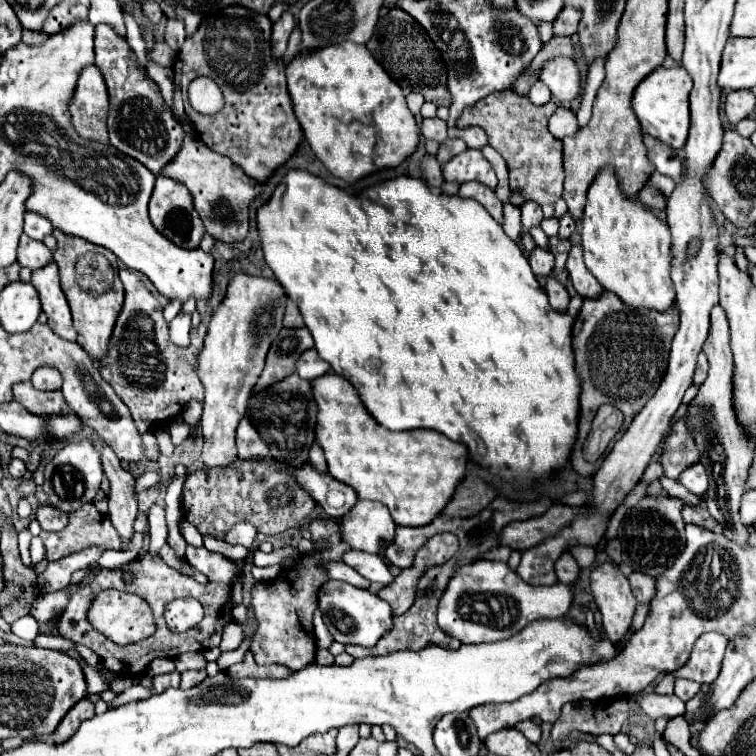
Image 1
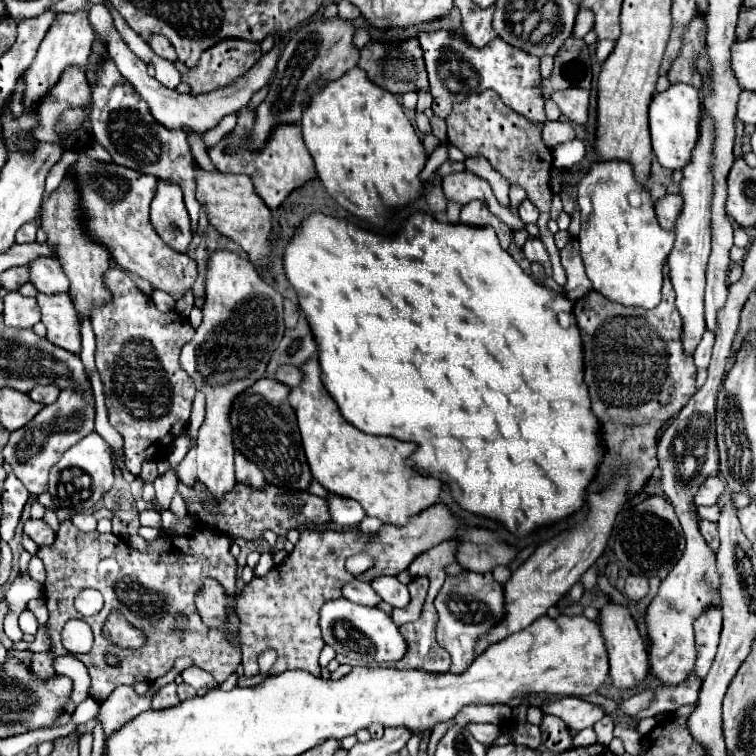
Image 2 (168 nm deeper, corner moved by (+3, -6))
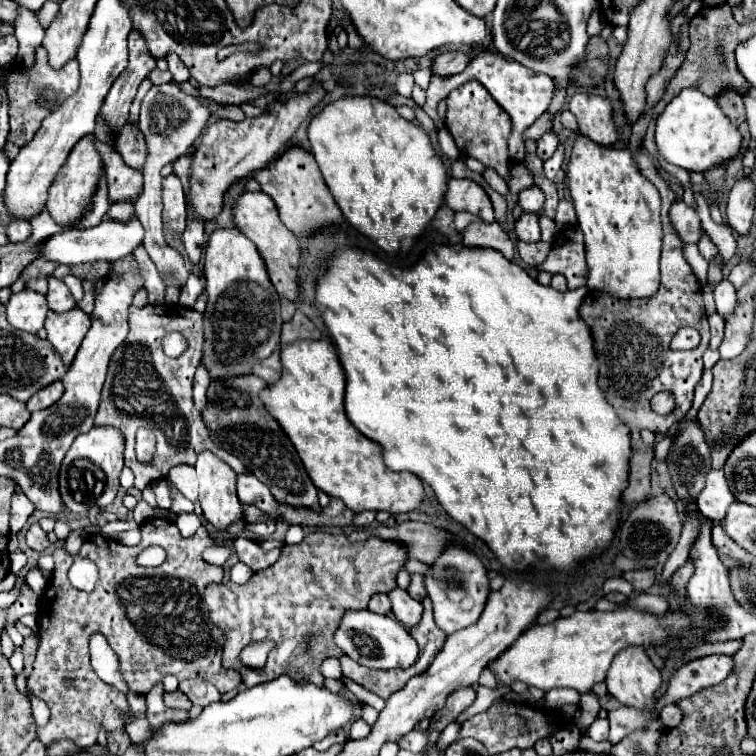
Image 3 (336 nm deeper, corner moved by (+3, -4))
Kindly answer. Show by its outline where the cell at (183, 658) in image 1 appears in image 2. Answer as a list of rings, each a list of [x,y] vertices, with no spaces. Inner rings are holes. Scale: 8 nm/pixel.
[[[188,667],[182,671],[182,681],[186,685],[192,685],[194,689],[200,689],[200,687],[206,687],[206,689],[218,689],[218,683],[214,681],[212,675],[208,675],[204,669],[200,667]]]

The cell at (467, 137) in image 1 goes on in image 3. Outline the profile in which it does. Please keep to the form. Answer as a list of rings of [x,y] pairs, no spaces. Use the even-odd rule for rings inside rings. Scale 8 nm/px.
[[[484,169],[484,173],[482,173],[482,177],[484,177],[484,181],[496,191],[496,193],[500,193],[502,197],[506,197],[508,195],[508,185],[506,185],[506,179],[502,179],[494,169]]]

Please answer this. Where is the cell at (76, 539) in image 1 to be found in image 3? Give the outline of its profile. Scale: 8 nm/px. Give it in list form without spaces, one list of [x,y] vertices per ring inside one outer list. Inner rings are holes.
[[[156,517],[156,519],[144,523],[142,541],[134,547],[126,547],[114,539],[104,539],[100,535],[88,537],[82,543],[78,555],[88,557],[88,551],[90,551],[90,559],[100,569],[98,583],[90,595],[86,595],[84,591],[80,591],[68,583],[68,569],[70,569],[74,557],[70,553],[66,553],[64,549],[52,551],[56,567],[52,571],[52,579],[50,579],[50,583],[42,595],[42,601],[40,601],[40,611],[38,611],[40,645],[38,645],[38,653],[34,659],[34,669],[26,683],[28,689],[38,699],[46,701],[46,705],[50,707],[50,713],[52,713],[48,725],[38,727],[38,739],[44,745],[50,745],[52,741],[60,741],[60,739],[70,739],[78,747],[88,747],[88,745],[96,743],[100,729],[114,731],[124,725],[124,719],[120,719],[118,711],[128,709],[126,697],[122,693],[116,693],[116,687],[100,681],[96,671],[90,667],[88,637],[94,631],[100,631],[106,635],[108,643],[120,657],[120,667],[122,667],[124,679],[130,685],[130,691],[134,691],[134,693],[146,695],[152,689],[152,685],[156,685],[156,681],[162,681],[166,675],[174,675],[178,681],[198,675],[198,677],[208,679],[212,685],[216,685],[220,693],[228,693],[240,685],[240,673],[236,673],[234,669],[226,669],[222,665],[224,637],[222,637],[222,631],[214,623],[208,621],[208,615],[204,611],[204,587],[210,583],[222,583],[222,577],[224,577],[222,567],[210,565],[202,559],[202,551],[212,545],[218,545],[218,541],[214,537],[210,537],[204,527],[200,527],[192,537],[186,539],[186,537],[180,537],[180,531],[172,521],[162,519],[162,517]],[[150,545],[160,545],[166,549],[166,561],[160,567],[142,567],[136,563],[136,557],[140,555],[140,551]],[[148,577],[160,577],[160,579],[148,579]],[[66,679],[74,679],[74,685],[68,685]],[[116,695],[118,695],[118,699],[124,699],[124,701],[116,701]]]

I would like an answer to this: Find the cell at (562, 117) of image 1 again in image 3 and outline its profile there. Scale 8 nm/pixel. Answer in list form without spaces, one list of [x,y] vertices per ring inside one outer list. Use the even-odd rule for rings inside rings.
[[[548,131],[548,133],[544,133],[538,139],[538,151],[536,153],[538,153],[538,157],[542,161],[546,161],[546,159],[550,159],[554,155],[554,151],[558,149],[558,145],[560,145],[560,135],[556,131]]]

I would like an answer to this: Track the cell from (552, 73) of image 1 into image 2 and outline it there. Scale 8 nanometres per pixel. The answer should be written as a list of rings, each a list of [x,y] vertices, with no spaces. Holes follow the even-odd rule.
[[[568,89],[568,91],[556,91],[550,97],[562,111],[564,117],[568,117],[576,125],[586,125],[588,121],[588,107],[590,107],[590,91],[586,89]]]

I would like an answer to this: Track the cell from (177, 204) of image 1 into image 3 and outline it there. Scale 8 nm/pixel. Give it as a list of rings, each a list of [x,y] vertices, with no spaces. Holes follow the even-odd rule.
[[[172,173],[162,179],[162,221],[164,221],[164,233],[168,237],[182,235],[186,227],[186,203],[184,203],[184,191],[180,179]]]

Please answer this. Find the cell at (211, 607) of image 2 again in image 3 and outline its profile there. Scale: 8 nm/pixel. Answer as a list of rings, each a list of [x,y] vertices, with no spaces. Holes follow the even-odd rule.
[[[314,531],[304,537],[298,545],[284,545],[280,559],[262,571],[256,571],[252,579],[244,585],[236,585],[232,581],[220,585],[208,585],[204,591],[204,601],[208,605],[210,621],[224,633],[224,649],[222,663],[226,667],[238,669],[246,687],[254,687],[262,681],[272,681],[280,675],[290,675],[294,679],[312,681],[314,685],[322,685],[324,677],[320,673],[320,663],[324,657],[340,657],[342,651],[336,649],[332,635],[340,623],[340,617],[346,609],[366,609],[368,601],[374,593],[388,593],[396,587],[396,573],[404,569],[408,561],[408,553],[400,549],[400,545],[392,545],[392,541],[380,541],[380,537],[370,537],[368,541],[350,543],[346,533],[324,533]],[[260,639],[272,639],[276,647],[268,655],[268,663],[262,669],[246,667],[240,661],[240,651]]]

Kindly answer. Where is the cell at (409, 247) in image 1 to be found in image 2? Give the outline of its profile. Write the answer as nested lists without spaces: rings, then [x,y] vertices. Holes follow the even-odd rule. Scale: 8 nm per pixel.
[[[316,213],[302,223],[294,239],[288,243],[284,253],[284,269],[288,281],[300,295],[300,307],[316,335],[322,383],[338,403],[348,423],[368,435],[386,435],[398,441],[416,443],[418,449],[410,455],[410,463],[420,475],[440,479],[448,485],[452,499],[464,511],[498,521],[518,537],[526,537],[540,527],[568,519],[572,513],[582,509],[586,489],[602,463],[604,443],[600,441],[600,421],[592,413],[588,387],[584,383],[582,337],[572,313],[572,301],[526,275],[512,255],[500,247],[492,227],[472,231],[462,223],[452,227],[450,223],[440,223],[430,215],[416,213],[404,223],[398,235],[382,237],[364,231],[354,223]]]

